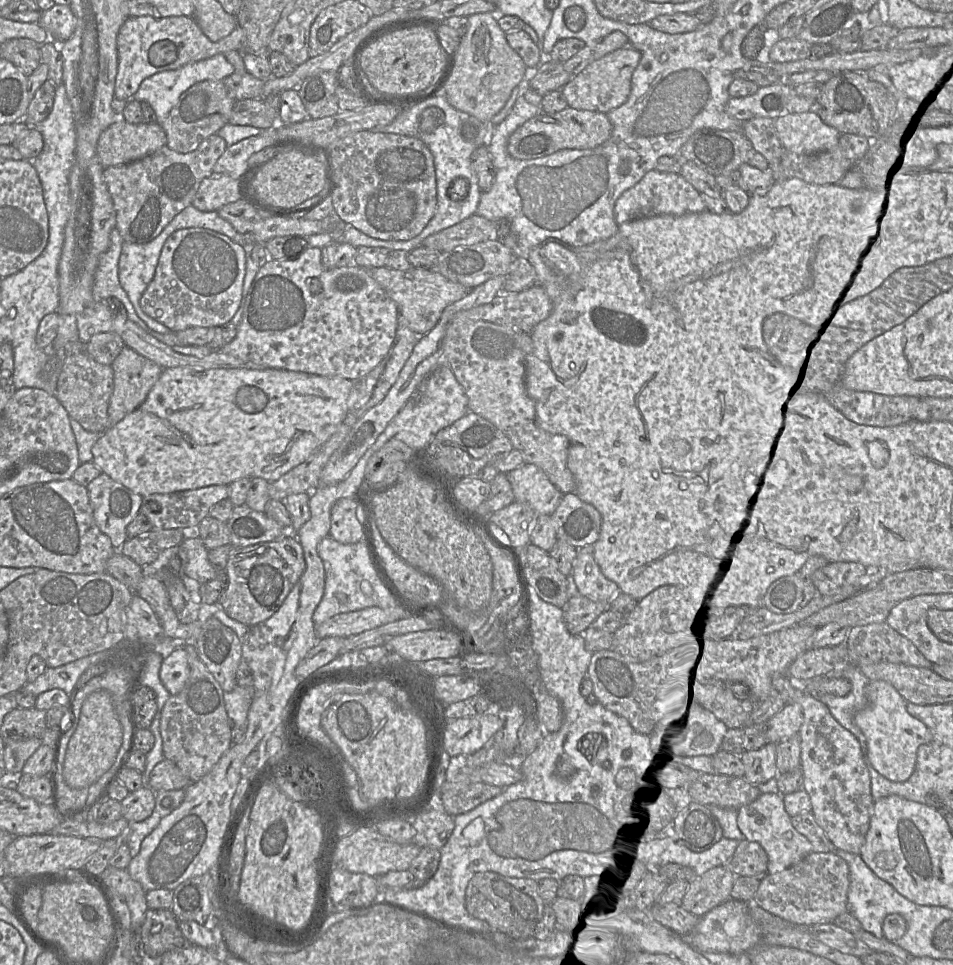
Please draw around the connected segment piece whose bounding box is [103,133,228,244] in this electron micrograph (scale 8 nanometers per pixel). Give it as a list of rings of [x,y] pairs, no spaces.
[[[216,133],[189,153],[179,153],[165,145],[140,160],[105,168],[103,179],[113,199],[116,229],[123,240],[143,244],[156,238],[177,214],[192,204],[200,183],[213,174],[214,165],[227,147]]]

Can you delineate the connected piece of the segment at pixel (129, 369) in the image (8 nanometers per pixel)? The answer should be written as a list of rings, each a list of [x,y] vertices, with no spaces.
[[[128,346],[123,347],[111,367],[114,389],[108,407],[108,427],[116,425],[145,401],[163,371]]]

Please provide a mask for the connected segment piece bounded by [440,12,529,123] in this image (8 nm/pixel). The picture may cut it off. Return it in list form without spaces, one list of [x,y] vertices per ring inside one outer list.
[[[477,13],[468,17],[469,29],[461,38],[456,48],[453,70],[440,94],[457,110],[468,113],[484,123],[491,119],[505,106],[511,93],[524,78],[529,70],[520,55],[508,44],[505,32],[498,24],[498,16],[493,13]]]

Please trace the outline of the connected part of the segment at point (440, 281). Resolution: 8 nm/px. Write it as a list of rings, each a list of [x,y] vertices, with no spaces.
[[[389,267],[367,269],[376,282],[397,304],[403,322],[416,334],[426,334],[434,328],[446,306],[460,300],[470,290],[447,279],[435,269],[414,267],[405,271]]]

